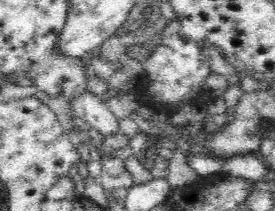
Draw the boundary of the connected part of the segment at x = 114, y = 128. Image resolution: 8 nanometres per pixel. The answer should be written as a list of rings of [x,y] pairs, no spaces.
[[[85,90],[77,98],[73,98],[69,104],[76,116],[98,130],[103,136],[117,134],[120,130],[119,119],[110,111],[107,103],[105,104],[99,95]]]

